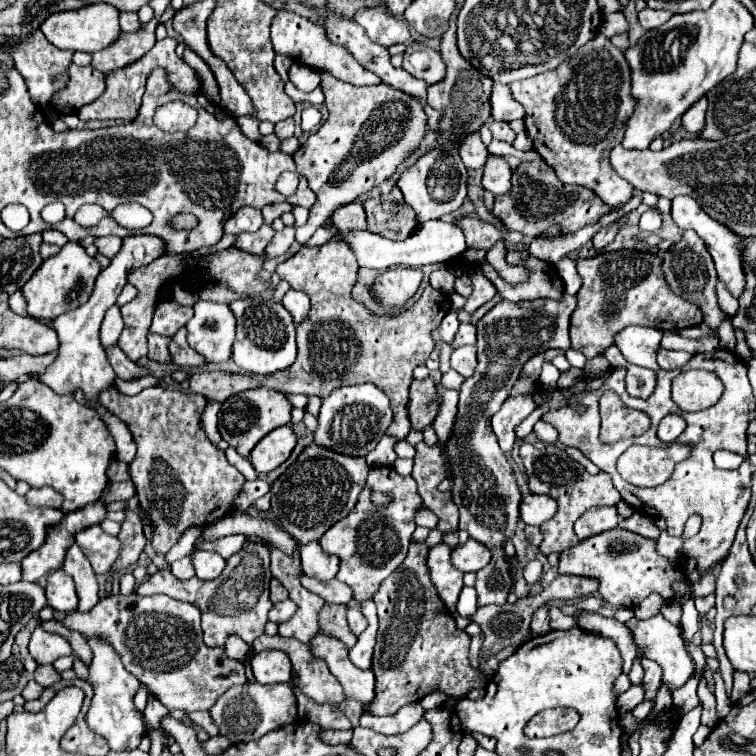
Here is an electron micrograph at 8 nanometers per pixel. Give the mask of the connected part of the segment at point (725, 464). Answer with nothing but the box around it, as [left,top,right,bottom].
[713,450,743,470]

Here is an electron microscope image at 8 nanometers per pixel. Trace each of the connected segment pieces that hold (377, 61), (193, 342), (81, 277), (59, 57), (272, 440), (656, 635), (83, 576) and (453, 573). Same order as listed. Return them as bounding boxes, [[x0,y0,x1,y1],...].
[[326,12,428,100],[186,302,236,362],[22,242,100,320],[12,30,72,106],[250,426,296,474],[626,614,694,692],[62,543,98,612],[427,543,462,612]]

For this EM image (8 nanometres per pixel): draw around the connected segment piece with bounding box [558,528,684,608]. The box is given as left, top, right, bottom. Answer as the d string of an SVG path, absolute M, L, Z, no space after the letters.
M624 528L600 532L598 536L580 540L574 548L562 552L558 574L578 574L600 580L600 598L608 600L616 608L636 608L652 592L660 592L664 600L670 600L674 596L672 582L676 578L684 578L684 572L680 568L672 568L670 562L656 552L656 540L648 540Z

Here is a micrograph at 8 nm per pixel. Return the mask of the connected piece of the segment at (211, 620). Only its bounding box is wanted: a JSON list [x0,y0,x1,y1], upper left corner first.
[136,544,272,648]

